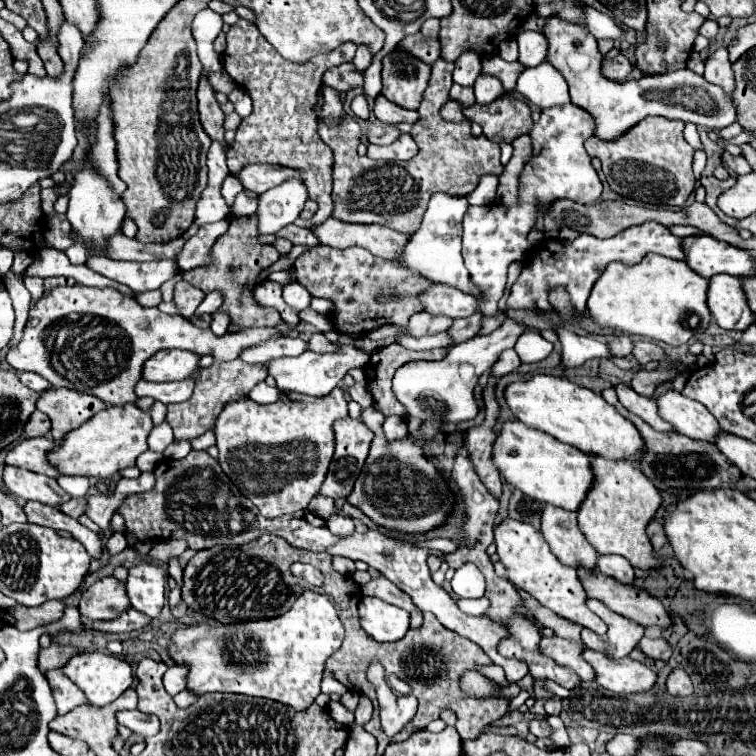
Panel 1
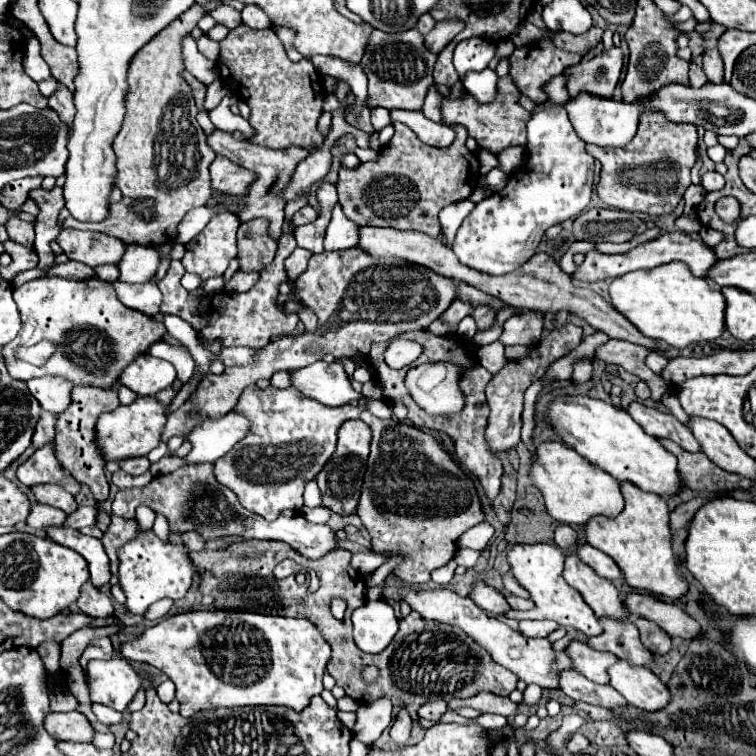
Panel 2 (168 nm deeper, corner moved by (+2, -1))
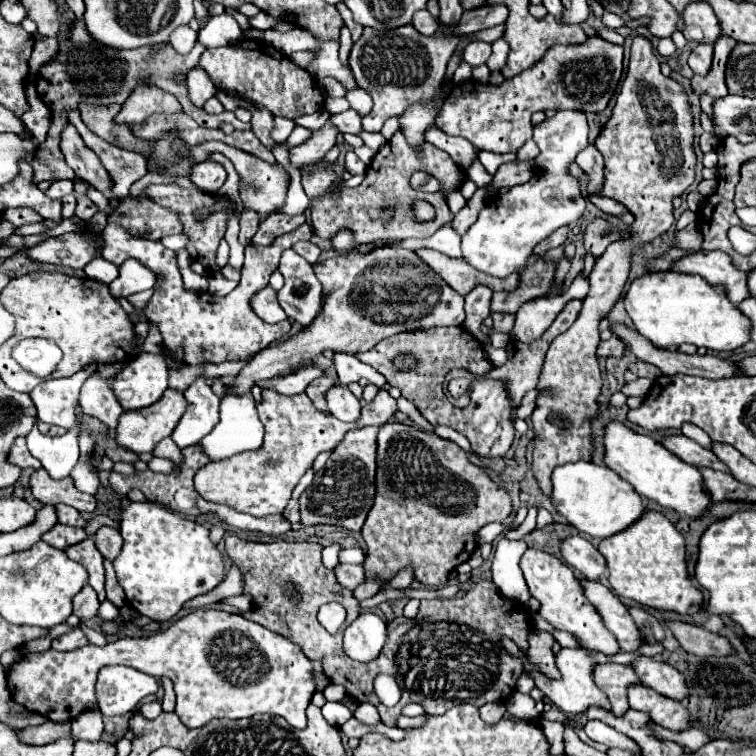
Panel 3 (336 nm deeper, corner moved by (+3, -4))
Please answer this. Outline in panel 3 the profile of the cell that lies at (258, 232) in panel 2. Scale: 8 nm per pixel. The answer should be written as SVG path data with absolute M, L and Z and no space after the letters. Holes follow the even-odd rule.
M276 212L276 214L268 216L264 222L260 222L258 232L256 232L254 238L252 238L252 244L254 244L254 246L270 246L278 236L296 230L296 228L298 228L300 224L304 224L304 222L306 222L306 216L304 216L304 214L288 216L288 214Z

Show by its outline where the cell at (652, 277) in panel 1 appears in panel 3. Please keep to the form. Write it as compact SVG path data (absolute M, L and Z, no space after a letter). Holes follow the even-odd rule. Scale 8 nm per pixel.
M648 272L632 280L624 294L624 308L634 322L634 328L660 348L678 348L680 344L706 346L708 350L734 350L746 344L750 322L728 298L708 286L698 274L682 272Z

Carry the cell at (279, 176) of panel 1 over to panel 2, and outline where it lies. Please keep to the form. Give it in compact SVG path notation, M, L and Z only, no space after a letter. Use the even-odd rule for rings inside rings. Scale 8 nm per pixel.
M215 157L215 161L209 167L211 171L211 187L221 193L233 193L233 195L245 195L247 187L253 183L255 175L247 171L245 167L239 167L231 163L225 157Z

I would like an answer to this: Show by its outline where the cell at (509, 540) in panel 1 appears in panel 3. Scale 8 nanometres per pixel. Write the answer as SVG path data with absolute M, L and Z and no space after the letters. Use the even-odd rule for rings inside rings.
M528 548L520 560L520 568L524 572L530 594L540 602L538 614L550 626L554 626L556 630L566 630L566 632L576 634L576 638L580 640L580 644L584 648L592 648L592 650L598 650L604 654L616 654L620 650L616 638L606 630L606 626L598 618L598 612L594 610L594 606L584 598L578 578L560 558L556 558L554 554L536 550L536 548Z

